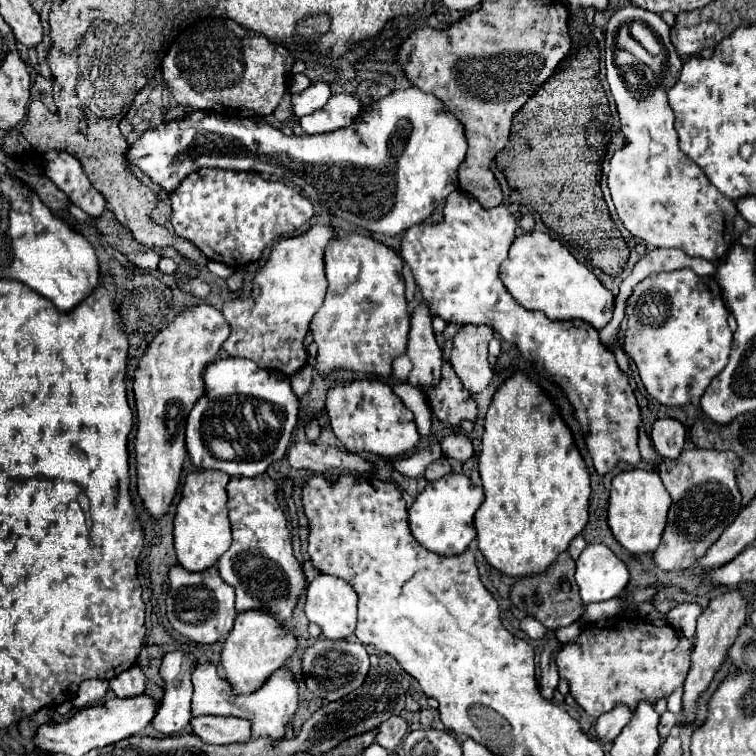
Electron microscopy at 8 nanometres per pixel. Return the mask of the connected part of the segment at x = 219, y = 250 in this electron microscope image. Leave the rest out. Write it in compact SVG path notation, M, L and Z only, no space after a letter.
M203 168L197 170L195 174L189 174L179 184L179 190L171 192L171 206L173 206L171 222L175 234L191 240L209 260L223 262L231 268L241 268L249 262L257 262L263 256L263 250L275 238L303 226L313 216L313 204L291 186L283 182L269 182L259 174L251 172L217 170L217 168Z

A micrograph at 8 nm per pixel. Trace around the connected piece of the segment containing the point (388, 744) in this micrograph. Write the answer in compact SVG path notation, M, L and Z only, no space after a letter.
M395 716L379 726L379 734L375 742L385 746L389 752L395 752L397 744L403 740L405 734L407 734L407 720L403 716Z

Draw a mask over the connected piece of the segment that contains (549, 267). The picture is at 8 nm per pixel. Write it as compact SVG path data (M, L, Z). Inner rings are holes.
M527 232L515 238L511 250L509 250L509 258L501 264L499 268L499 276L501 282L505 284L505 288L511 292L511 296L515 300L519 300L519 304L527 310L539 310L543 312L547 318L551 320L585 320L587 324L591 324L593 328L601 330L613 316L613 306L615 306L615 298L613 294L599 282L599 278L583 264L579 264L575 260L573 254L569 254L569 250L555 238L551 238L545 232Z

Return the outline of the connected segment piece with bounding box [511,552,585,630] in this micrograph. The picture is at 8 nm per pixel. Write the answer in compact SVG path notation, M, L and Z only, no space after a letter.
M567 552L559 554L555 564L551 564L543 574L537 574L537 576L533 574L533 576L517 580L515 586L511 588L511 600L523 612L527 612L529 616L535 616L549 630L569 626L577 618L581 618L585 612L585 606L579 598L579 588L575 582L575 562Z

